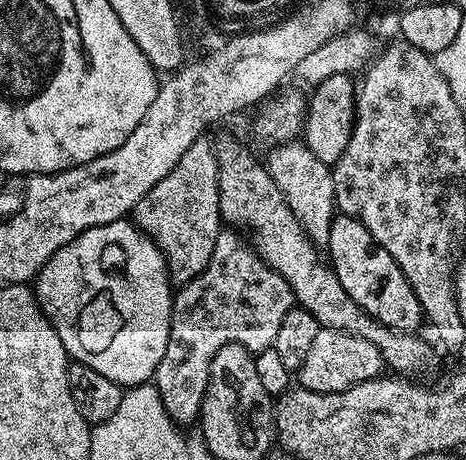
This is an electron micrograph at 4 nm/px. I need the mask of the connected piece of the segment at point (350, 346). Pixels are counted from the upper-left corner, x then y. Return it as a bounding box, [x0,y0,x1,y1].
[298,328,385,393]

